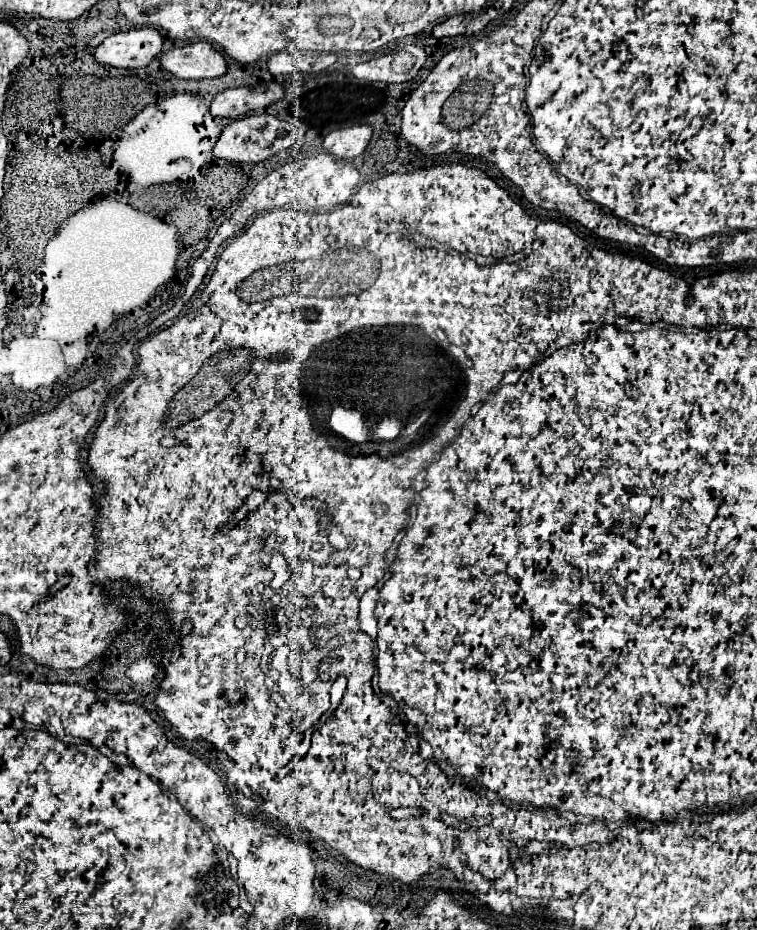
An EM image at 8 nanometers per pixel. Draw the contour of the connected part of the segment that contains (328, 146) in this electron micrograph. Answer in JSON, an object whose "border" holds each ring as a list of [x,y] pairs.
{"border":[[[356,125],[356,127],[342,127],[326,135],[324,149],[340,159],[354,159],[364,153],[372,139],[372,127]]]}

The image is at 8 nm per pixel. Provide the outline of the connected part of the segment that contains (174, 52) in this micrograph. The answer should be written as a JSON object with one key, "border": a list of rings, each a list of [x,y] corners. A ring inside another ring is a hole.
{"border":[[[196,41],[162,53],[162,67],[180,79],[208,79],[226,73],[224,57],[208,43]]]}

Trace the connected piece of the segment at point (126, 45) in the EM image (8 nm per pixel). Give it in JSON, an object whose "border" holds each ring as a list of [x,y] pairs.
{"border":[[[132,29],[106,37],[94,51],[100,65],[118,69],[146,67],[162,51],[162,37],[156,29]]]}

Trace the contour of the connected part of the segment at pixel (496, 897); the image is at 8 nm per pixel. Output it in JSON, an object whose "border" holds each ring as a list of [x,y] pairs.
{"border":[[[490,887],[490,891],[484,891],[484,895],[480,895],[480,899],[490,905],[496,913],[510,913],[510,889],[498,891]]]}

